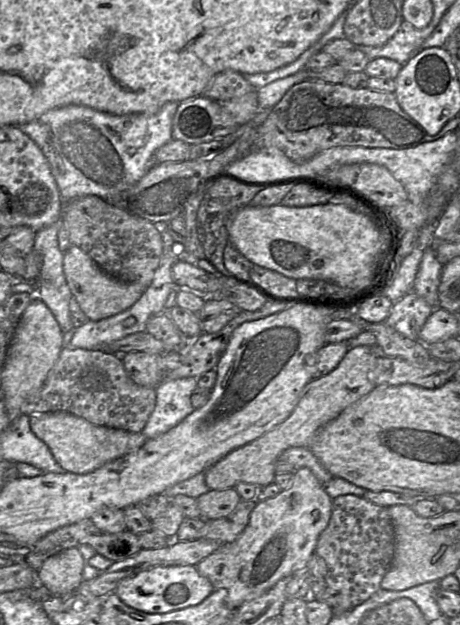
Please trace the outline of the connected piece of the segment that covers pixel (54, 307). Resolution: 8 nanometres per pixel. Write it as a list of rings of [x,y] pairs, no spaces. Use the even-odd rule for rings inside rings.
[[[61,221],[36,233],[33,250],[39,252],[43,262],[38,278],[37,298],[52,311],[63,333],[73,328],[69,302],[74,296],[67,284],[64,270],[64,252],[59,248],[58,231]]]

